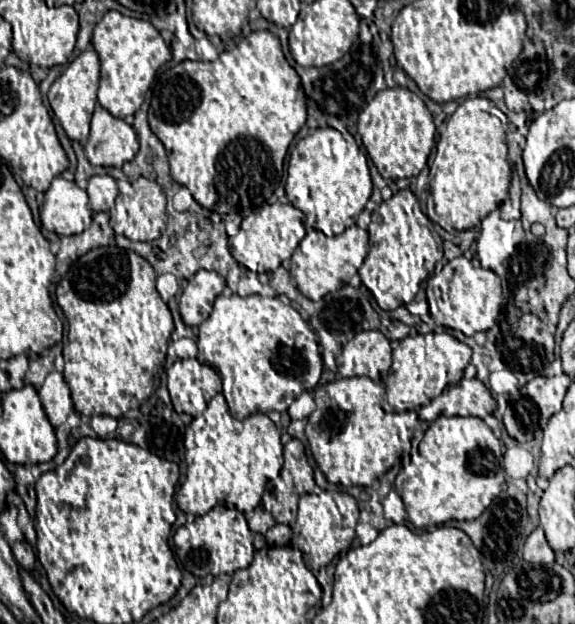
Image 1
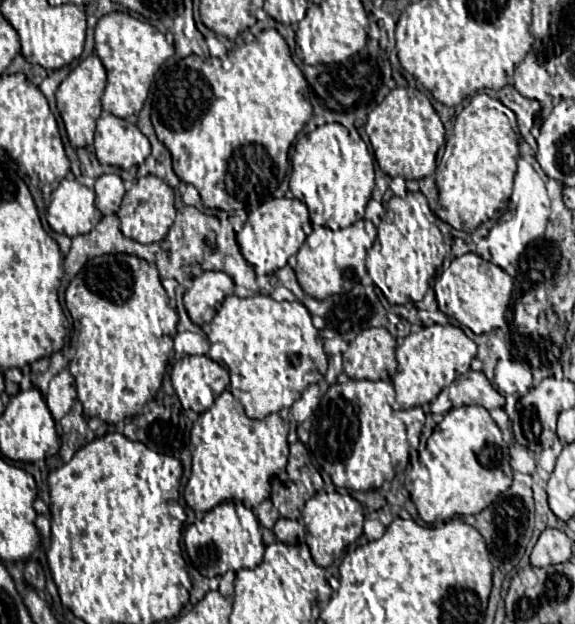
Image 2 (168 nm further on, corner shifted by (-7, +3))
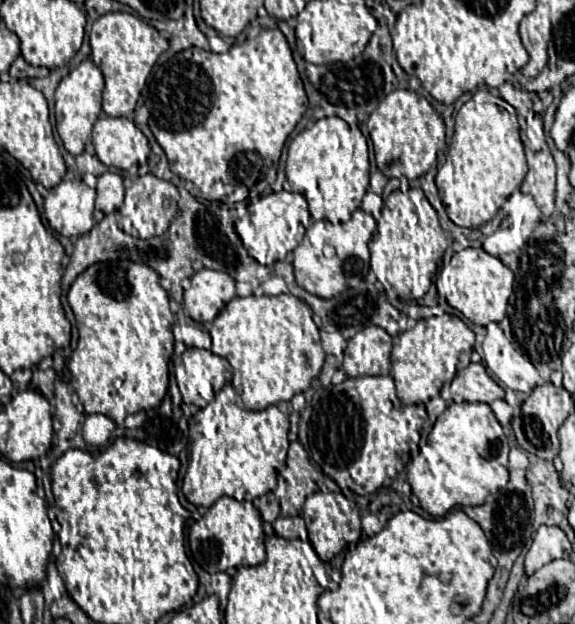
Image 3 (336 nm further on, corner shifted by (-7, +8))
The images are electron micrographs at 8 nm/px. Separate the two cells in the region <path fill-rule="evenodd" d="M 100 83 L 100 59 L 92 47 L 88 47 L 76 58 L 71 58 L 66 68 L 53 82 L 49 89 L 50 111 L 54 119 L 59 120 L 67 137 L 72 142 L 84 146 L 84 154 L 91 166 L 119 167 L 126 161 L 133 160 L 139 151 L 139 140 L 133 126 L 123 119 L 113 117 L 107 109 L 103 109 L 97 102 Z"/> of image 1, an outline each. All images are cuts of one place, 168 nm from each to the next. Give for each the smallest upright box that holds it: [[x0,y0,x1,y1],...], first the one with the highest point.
[[49,47,100,146],[84,104,139,168]]

